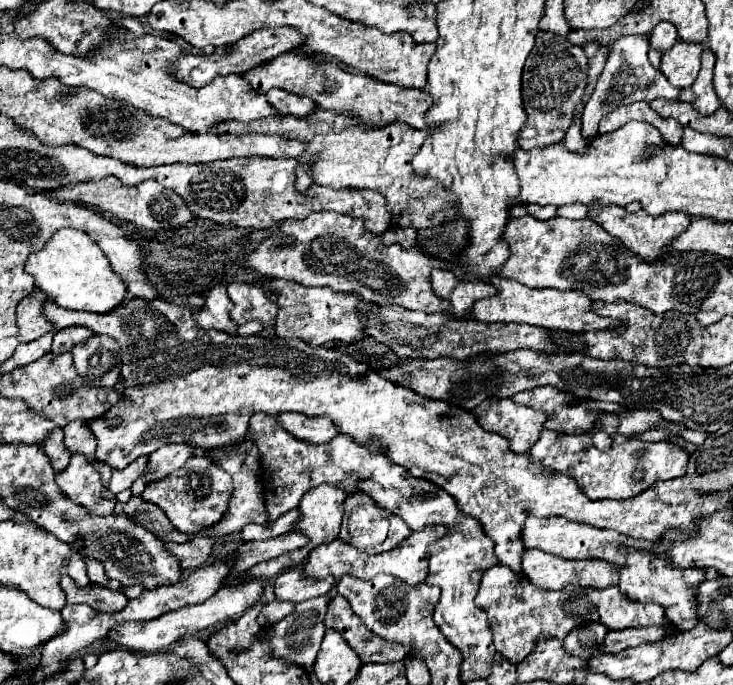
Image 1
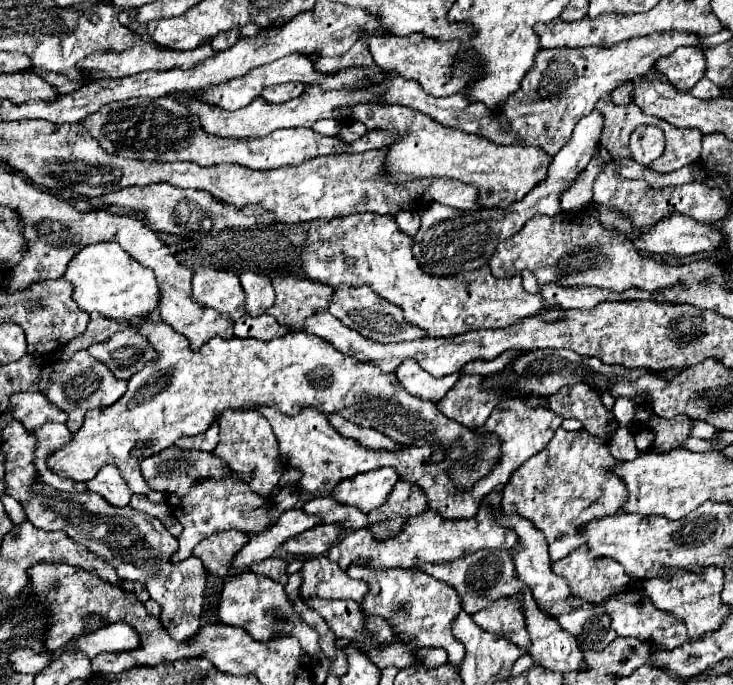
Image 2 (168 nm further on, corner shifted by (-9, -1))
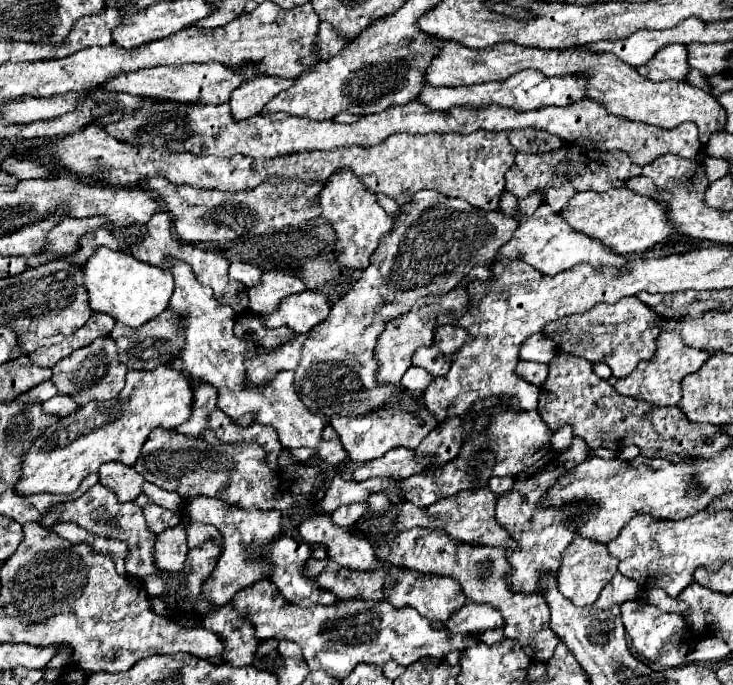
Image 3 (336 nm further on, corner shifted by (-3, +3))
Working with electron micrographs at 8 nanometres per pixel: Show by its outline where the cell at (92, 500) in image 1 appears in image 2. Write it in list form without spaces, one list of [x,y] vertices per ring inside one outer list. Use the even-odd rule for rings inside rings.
[[[104,465],[98,471],[96,479],[92,479],[92,483],[88,483],[88,491],[100,493],[108,503],[112,503],[116,507],[126,507],[134,495],[114,465]]]

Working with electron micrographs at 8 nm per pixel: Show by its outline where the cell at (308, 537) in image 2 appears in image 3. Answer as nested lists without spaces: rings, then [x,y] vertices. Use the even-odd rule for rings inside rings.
[[[352,503],[346,507],[338,507],[338,511],[334,511],[334,515],[332,515],[332,523],[336,527],[350,529],[366,511],[368,511],[366,503]]]

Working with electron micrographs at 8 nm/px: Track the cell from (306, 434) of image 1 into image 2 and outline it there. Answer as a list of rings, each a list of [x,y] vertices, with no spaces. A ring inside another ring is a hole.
[[[330,415],[328,419],[330,419],[332,427],[336,427],[336,431],[340,431],[340,435],[358,441],[366,449],[372,449],[372,451],[382,451],[382,449],[384,451],[396,451],[400,447],[398,443],[394,443],[390,437],[382,435],[376,429],[364,429],[360,425],[354,425],[354,423],[346,421],[340,415]]]

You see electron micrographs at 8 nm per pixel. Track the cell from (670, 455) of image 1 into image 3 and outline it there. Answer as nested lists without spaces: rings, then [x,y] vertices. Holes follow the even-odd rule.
[[[574,437],[572,445],[568,449],[554,451],[550,465],[530,467],[530,471],[526,471],[522,477],[518,475],[514,479],[514,487],[510,491],[506,491],[498,497],[496,521],[518,543],[518,549],[506,549],[506,557],[512,565],[510,587],[514,591],[522,591],[522,593],[538,591],[538,573],[540,571],[552,571],[552,573],[558,571],[560,555],[570,545],[570,541],[574,541],[578,537],[576,526],[582,523],[582,520],[585,521],[587,516],[597,509],[592,503],[538,507],[538,503],[542,501],[542,495],[556,483],[556,475],[554,475],[556,465],[562,469],[570,469],[570,467],[578,465],[580,461],[586,461],[588,455],[590,455],[590,447],[586,447],[586,443],[582,443],[582,439]]]

